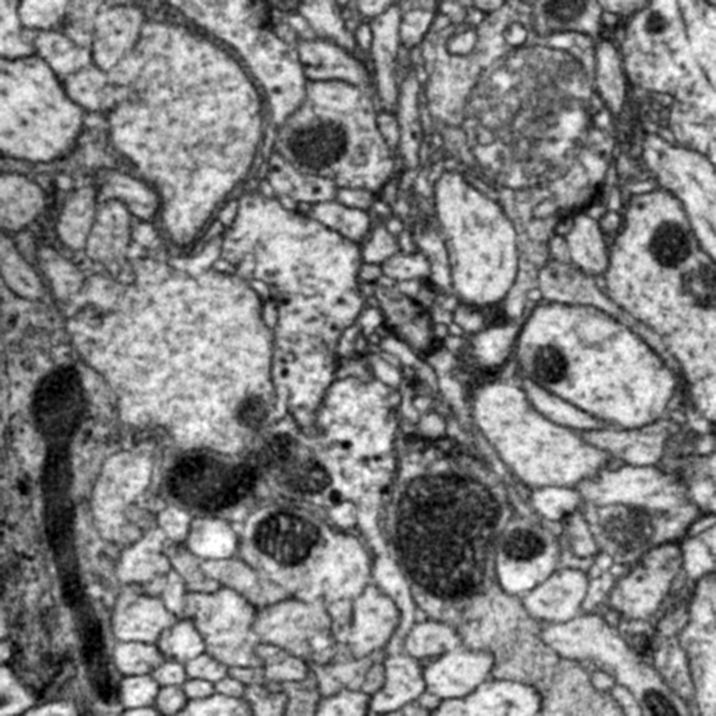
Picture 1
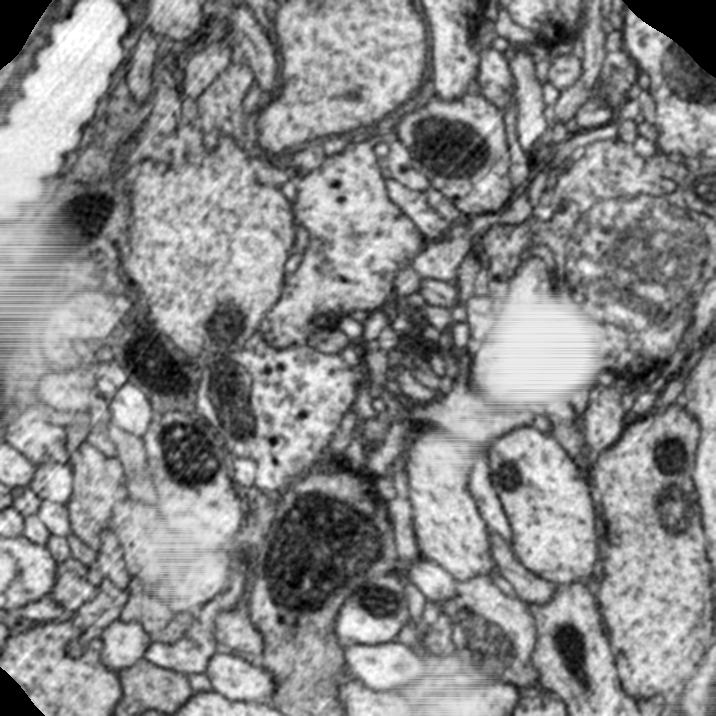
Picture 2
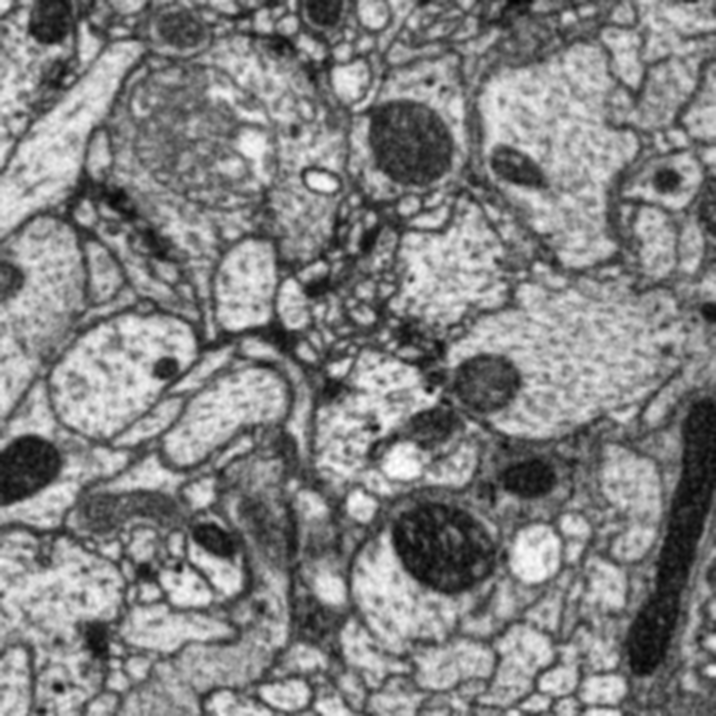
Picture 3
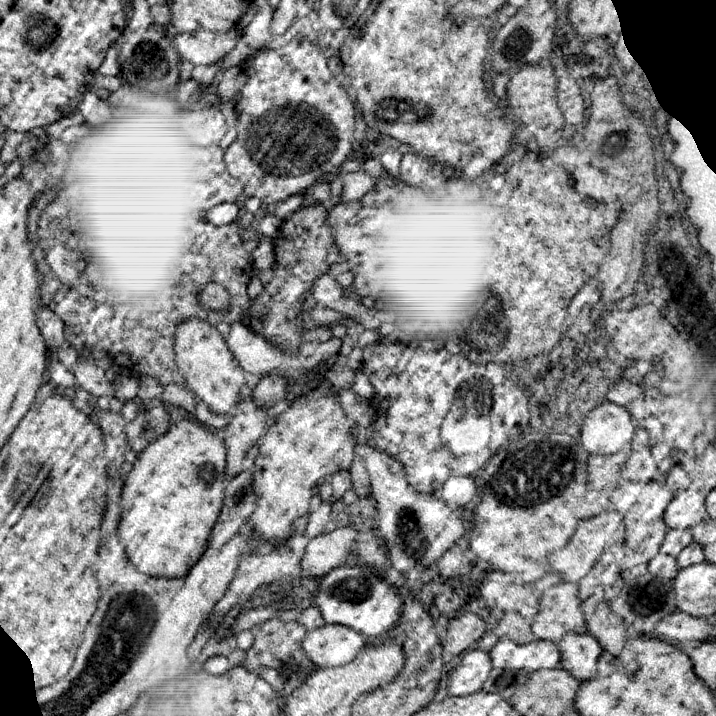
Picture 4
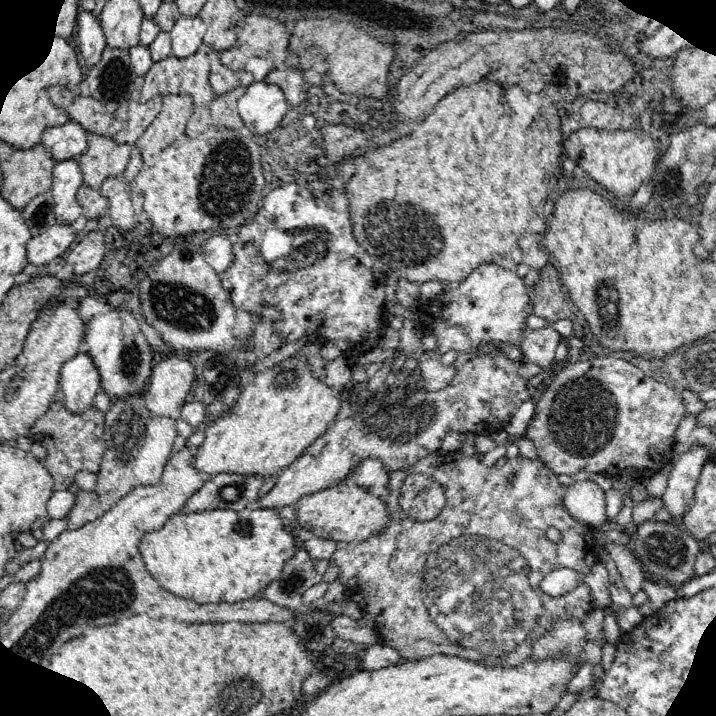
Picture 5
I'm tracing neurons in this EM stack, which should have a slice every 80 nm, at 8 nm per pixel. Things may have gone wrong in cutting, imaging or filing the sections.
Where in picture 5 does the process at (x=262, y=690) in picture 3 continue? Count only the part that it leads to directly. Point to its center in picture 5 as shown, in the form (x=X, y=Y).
(x=43, y=248)

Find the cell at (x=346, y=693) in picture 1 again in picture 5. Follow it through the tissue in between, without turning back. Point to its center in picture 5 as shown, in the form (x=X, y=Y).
(x=68, y=141)

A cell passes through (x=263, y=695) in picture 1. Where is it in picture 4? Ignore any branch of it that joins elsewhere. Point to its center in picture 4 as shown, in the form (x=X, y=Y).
(x=644, y=602)

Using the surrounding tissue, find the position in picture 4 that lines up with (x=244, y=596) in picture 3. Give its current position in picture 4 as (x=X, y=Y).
(x=384, y=622)

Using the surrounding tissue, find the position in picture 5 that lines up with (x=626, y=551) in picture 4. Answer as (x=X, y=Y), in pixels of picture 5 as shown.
(x=154, y=101)

